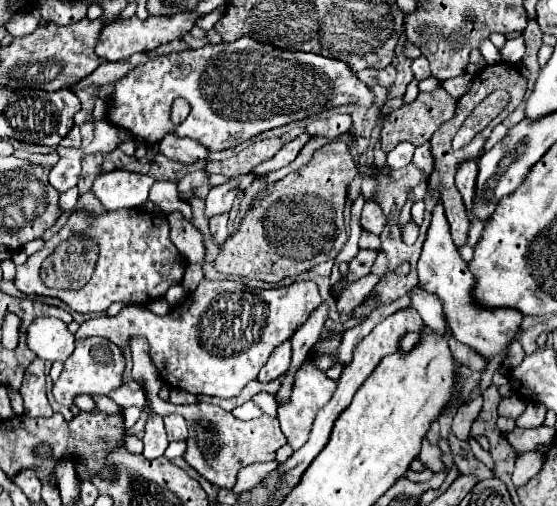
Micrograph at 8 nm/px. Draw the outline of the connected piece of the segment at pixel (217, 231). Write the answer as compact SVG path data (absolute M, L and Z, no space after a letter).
M220 215L220 217L214 217L214 219L210 221L210 235L212 235L212 239L214 239L214 243L216 243L218 247L222 247L224 241L226 241L226 237L228 237L226 221L228 221L228 215Z

